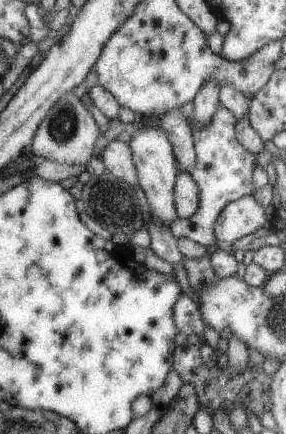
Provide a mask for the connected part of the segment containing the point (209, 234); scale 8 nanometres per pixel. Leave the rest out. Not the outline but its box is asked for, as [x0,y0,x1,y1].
[170,105,256,246]

